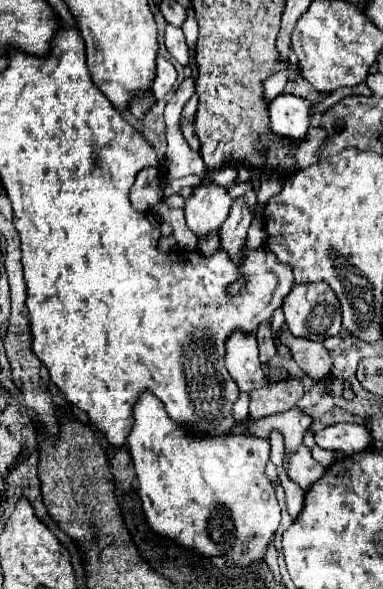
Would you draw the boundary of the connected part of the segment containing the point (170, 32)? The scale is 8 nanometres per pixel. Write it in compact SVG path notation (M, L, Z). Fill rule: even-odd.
M167 23L165 27L165 47L169 51L169 55L179 61L183 67L187 67L189 63L189 53L187 53L187 45L185 45L185 37L183 31L179 27L174 27Z

